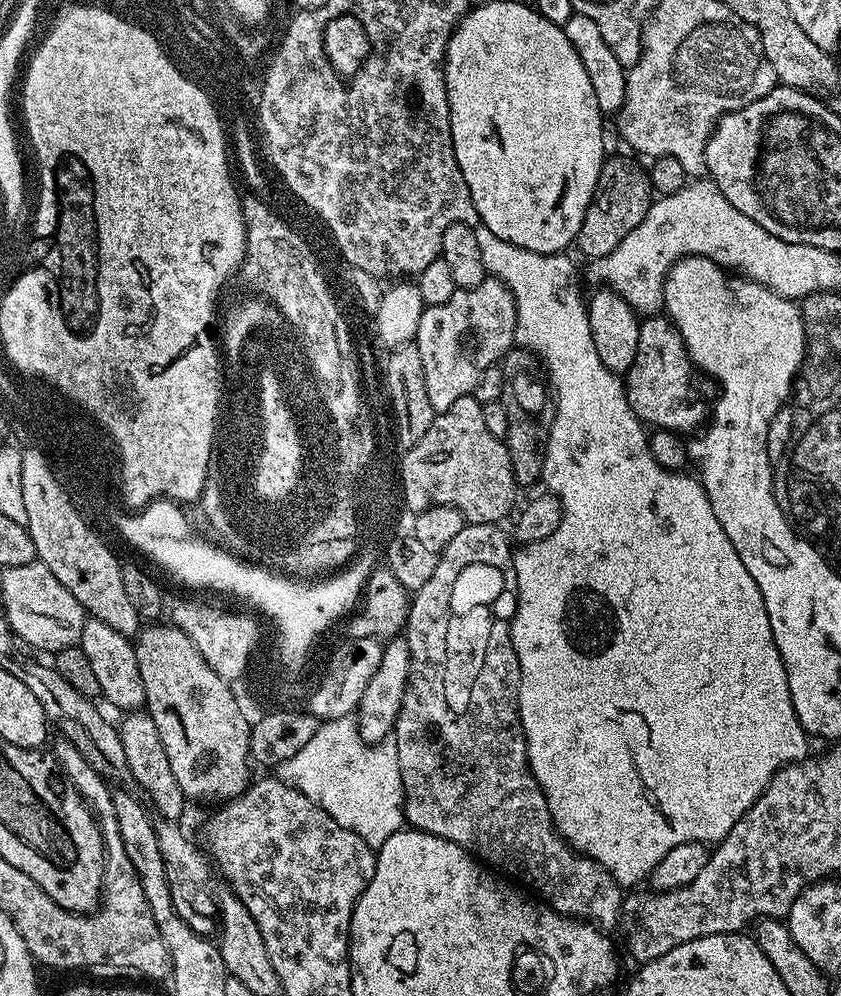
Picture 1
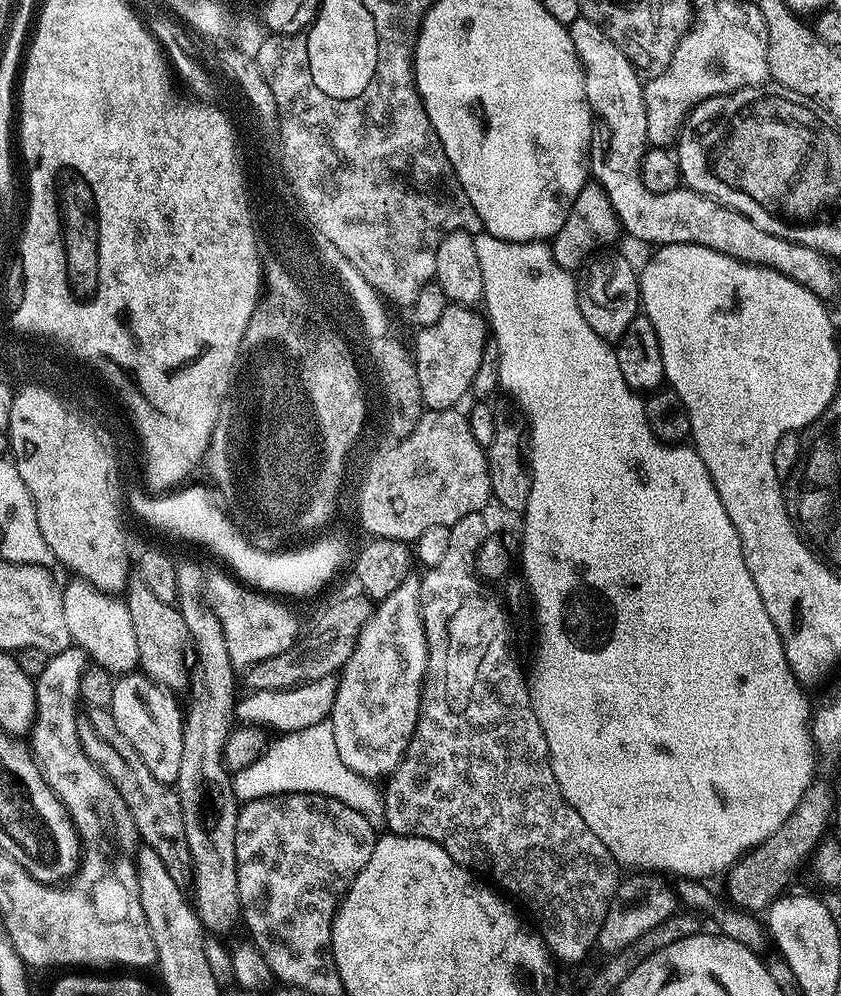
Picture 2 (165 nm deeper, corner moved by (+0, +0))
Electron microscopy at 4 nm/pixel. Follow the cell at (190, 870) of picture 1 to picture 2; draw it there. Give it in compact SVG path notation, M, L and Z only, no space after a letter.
M87 709L80 716L79 734L86 754L104 769L118 794L122 794L130 810L130 818L134 818L136 835L143 847L154 850L154 854L162 858L166 874L170 874L170 878L174 878L180 888L187 889L192 882L192 859L190 846L186 842L186 822L182 822L182 802L175 787L158 782L158 778L150 774L146 762L138 758L138 750L134 750L134 746L122 738L118 722L114 722L109 709Z

